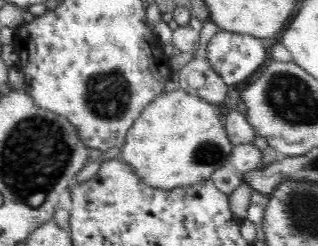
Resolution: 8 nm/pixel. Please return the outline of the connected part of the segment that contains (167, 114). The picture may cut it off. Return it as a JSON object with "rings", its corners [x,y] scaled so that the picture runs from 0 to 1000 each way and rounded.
{"rings":[[[566,358],[503,378],[453,439],[403,528],[374,642],[412,675],[456,748],[506,772],[544,772],[657,732],[676,695],[720,671],[730,598],[682,431]]]}

